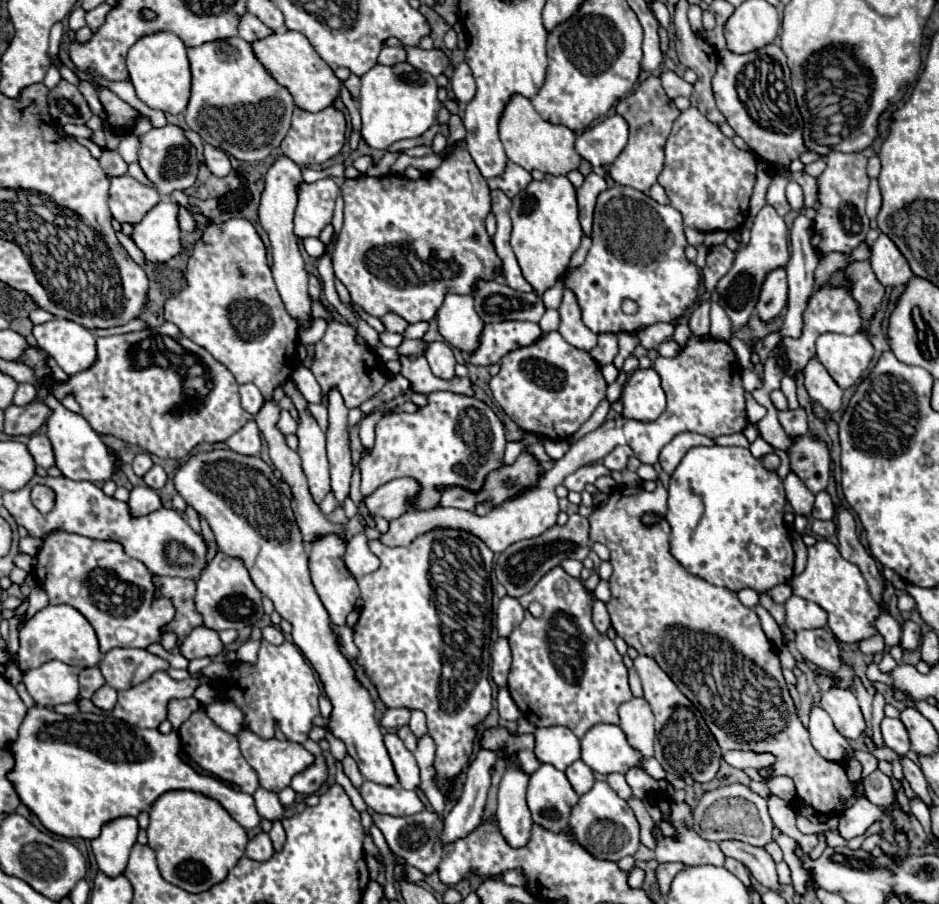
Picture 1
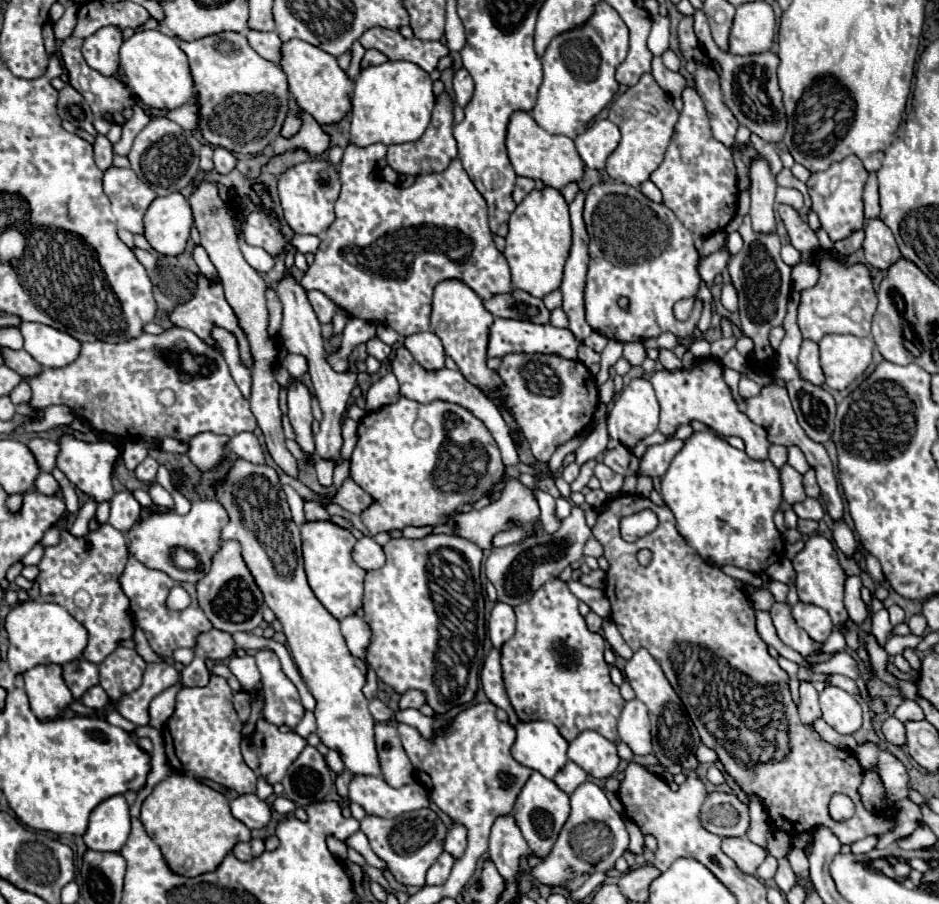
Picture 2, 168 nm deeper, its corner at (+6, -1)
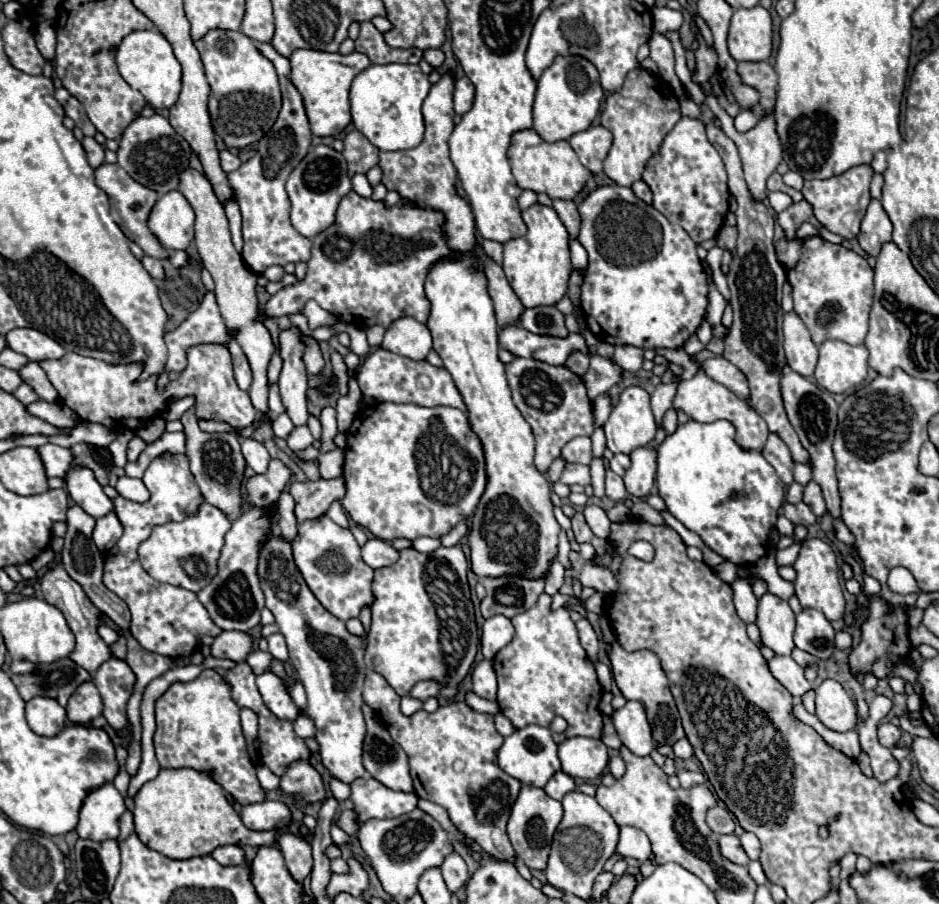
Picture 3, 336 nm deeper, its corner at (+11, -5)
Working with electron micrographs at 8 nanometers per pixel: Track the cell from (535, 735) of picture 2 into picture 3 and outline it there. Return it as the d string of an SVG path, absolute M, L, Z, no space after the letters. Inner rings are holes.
M536 724L526 726L522 730L514 730L514 734L504 740L504 744L498 752L498 764L506 774L520 780L522 784L534 784L534 786L542 788L560 770L558 746L552 740L552 734L548 728L536 726Z

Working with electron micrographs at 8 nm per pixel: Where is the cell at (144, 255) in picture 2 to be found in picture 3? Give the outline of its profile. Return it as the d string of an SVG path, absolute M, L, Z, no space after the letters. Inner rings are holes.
M144 256L140 262L142 262L142 266L146 268L146 272L148 272L152 278L156 278L156 280L164 278L164 268L162 268L162 262L160 262L158 258L152 258L152 256Z

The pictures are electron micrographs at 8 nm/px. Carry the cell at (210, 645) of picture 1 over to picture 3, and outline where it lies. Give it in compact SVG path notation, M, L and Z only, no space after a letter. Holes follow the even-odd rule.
M236 630L220 632L210 646L210 654L214 658L230 658L234 662L244 662L250 652L252 652L252 638Z

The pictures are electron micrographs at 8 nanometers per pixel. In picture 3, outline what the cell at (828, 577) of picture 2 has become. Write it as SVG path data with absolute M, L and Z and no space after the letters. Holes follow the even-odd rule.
M806 538L802 542L802 550L794 562L794 570L798 572L798 578L794 582L796 596L802 604L802 608L814 608L824 612L824 616L832 620L840 620L844 614L844 594L842 594L842 582L838 576L838 564L832 548L820 540L820 538Z

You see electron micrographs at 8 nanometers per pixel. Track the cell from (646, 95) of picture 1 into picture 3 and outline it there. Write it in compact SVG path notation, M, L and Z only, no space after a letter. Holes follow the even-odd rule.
M644 68L628 72L622 90L608 94L606 106L600 114L602 126L614 134L614 144L604 160L604 172L620 186L632 186L642 180L642 172L648 160L658 152L664 142L664 136L676 126L682 118L678 98L674 92L662 84L658 76L648 74Z

